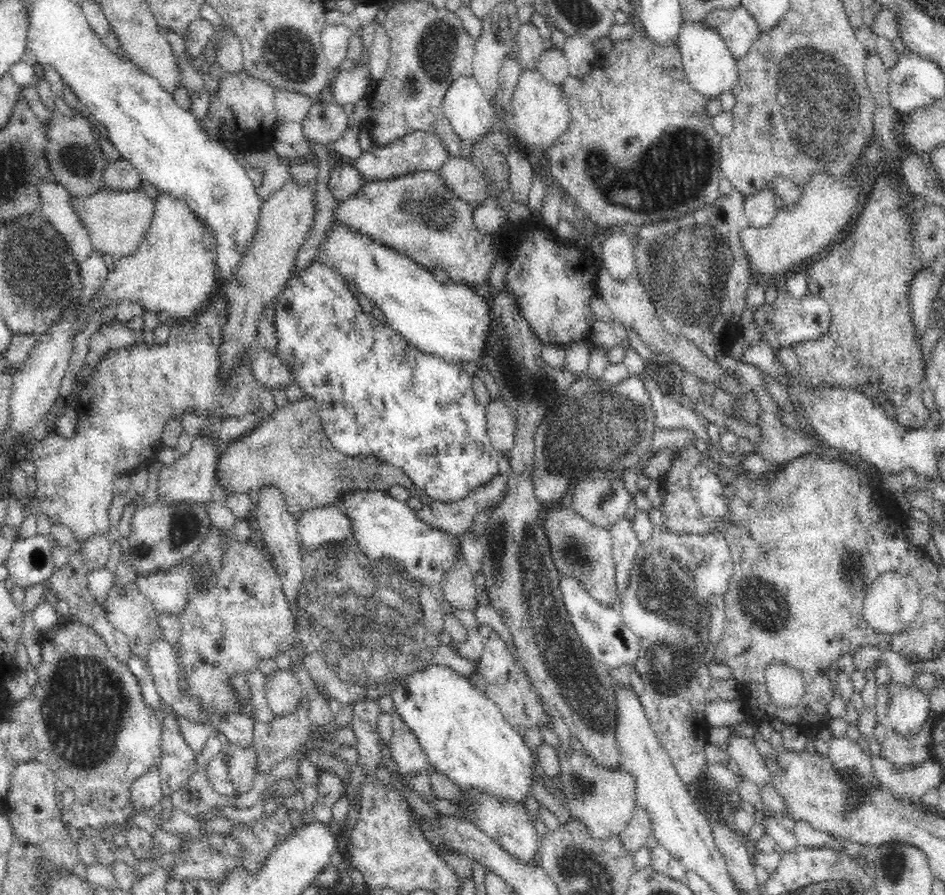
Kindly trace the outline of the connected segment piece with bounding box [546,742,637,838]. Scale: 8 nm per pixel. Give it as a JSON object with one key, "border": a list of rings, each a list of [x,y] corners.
{"border":[[[569,743],[557,747],[561,770],[559,787],[547,781],[546,789],[553,798],[561,798],[565,802],[572,819],[578,818],[588,825],[592,835],[608,838],[613,834],[621,834],[626,830],[634,814],[636,804],[636,775],[630,769],[618,767],[608,768],[595,764],[588,754],[577,753]]]}

